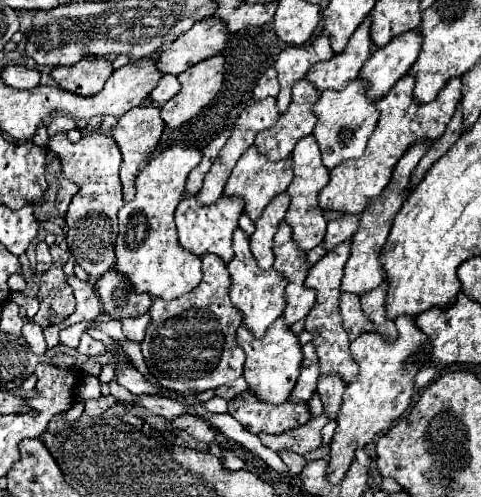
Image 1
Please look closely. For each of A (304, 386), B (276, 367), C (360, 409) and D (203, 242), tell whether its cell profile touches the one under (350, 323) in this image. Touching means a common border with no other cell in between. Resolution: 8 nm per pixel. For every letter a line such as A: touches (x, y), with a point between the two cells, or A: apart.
A: apart
B: apart
C: touches (361, 334)
D: apart

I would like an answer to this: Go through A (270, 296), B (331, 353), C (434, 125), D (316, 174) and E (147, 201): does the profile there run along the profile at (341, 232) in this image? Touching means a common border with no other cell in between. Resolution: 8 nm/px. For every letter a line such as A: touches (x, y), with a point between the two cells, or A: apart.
A: apart
B: touches (338, 245)
C: touches (351, 214)
D: touches (324, 233)
E: apart

